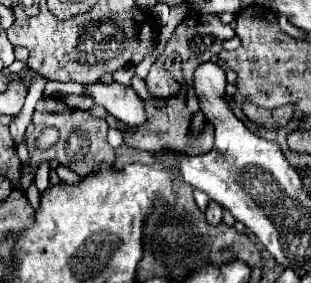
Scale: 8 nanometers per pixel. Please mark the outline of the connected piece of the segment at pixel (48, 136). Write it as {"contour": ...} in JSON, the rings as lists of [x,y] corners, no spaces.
{"contour":[[[48,127],[38,138],[37,148],[39,148],[41,152],[45,152],[45,150],[49,150],[49,148],[57,142],[57,138],[59,138],[58,130],[56,128]]]}

